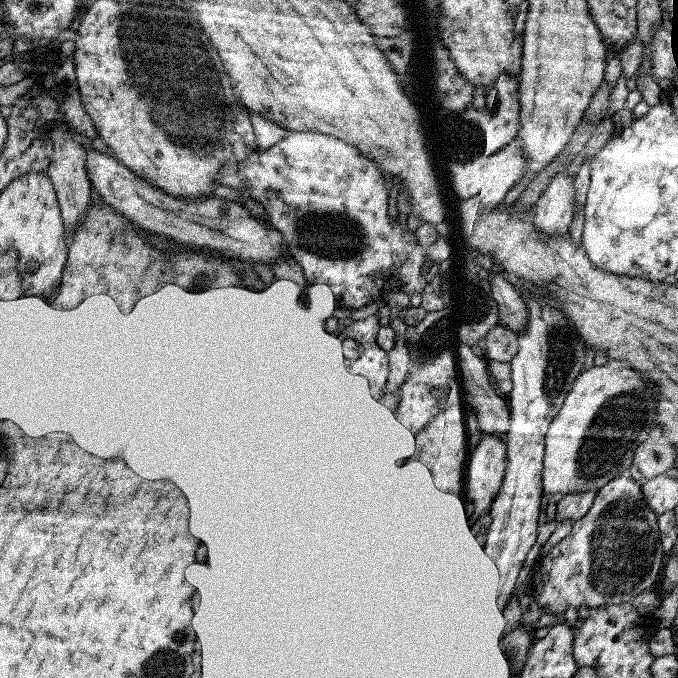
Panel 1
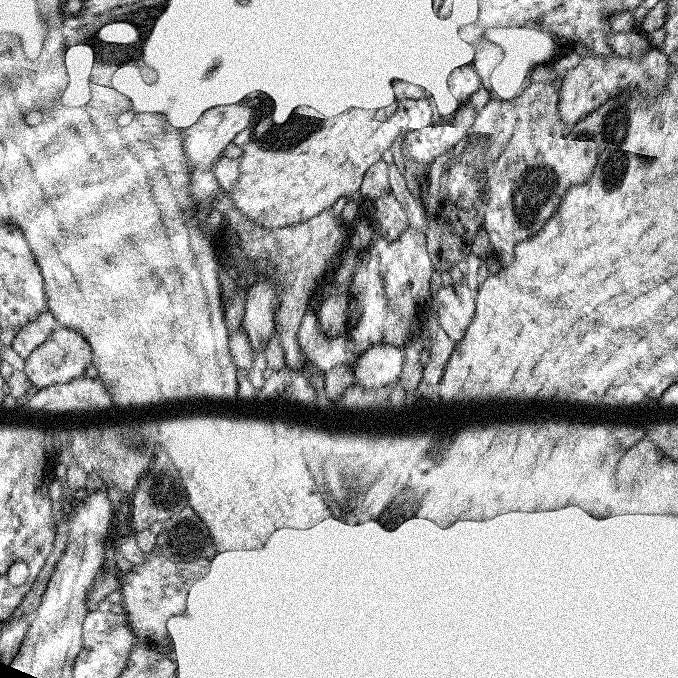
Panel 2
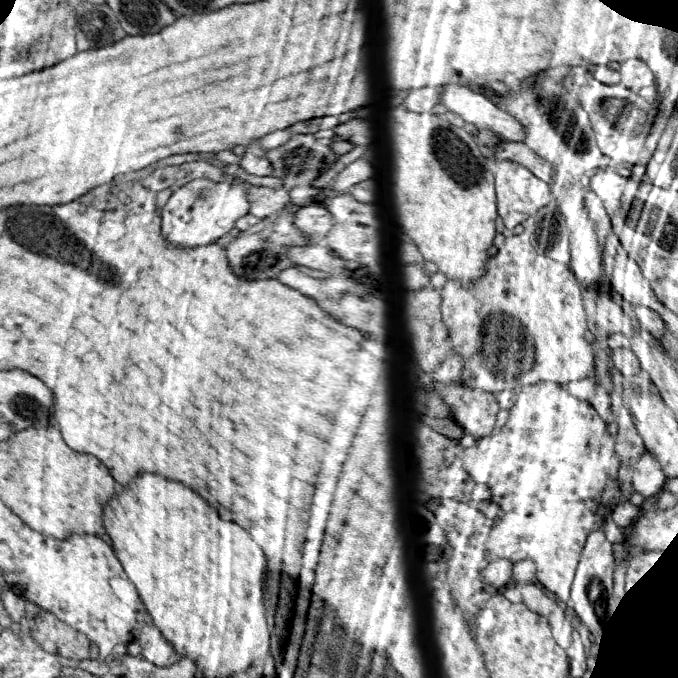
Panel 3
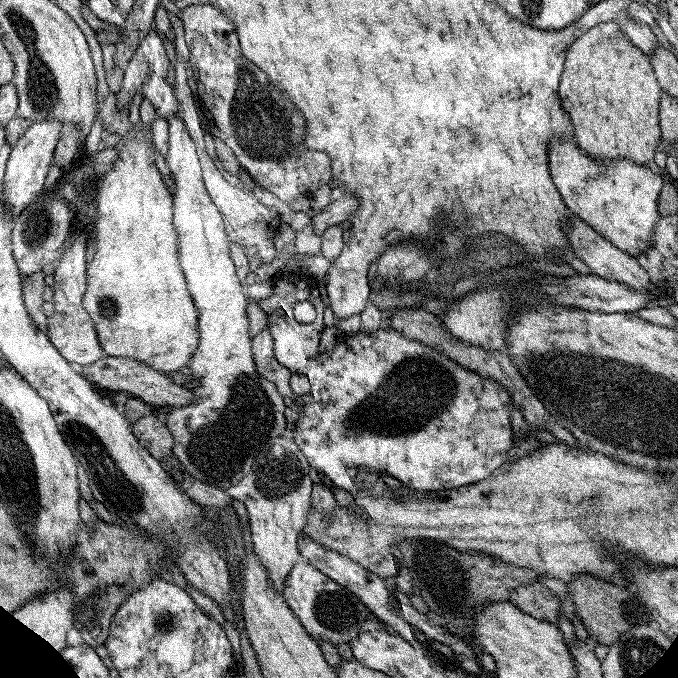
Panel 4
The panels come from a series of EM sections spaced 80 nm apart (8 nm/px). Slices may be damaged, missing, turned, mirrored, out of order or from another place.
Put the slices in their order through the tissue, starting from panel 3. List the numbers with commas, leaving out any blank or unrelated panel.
3, 2, 1, 4

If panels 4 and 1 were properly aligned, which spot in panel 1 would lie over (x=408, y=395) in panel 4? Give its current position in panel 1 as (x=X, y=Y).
(x=326, y=236)

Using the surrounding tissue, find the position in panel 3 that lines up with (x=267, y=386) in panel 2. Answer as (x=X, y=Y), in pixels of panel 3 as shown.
(x=316, y=142)

